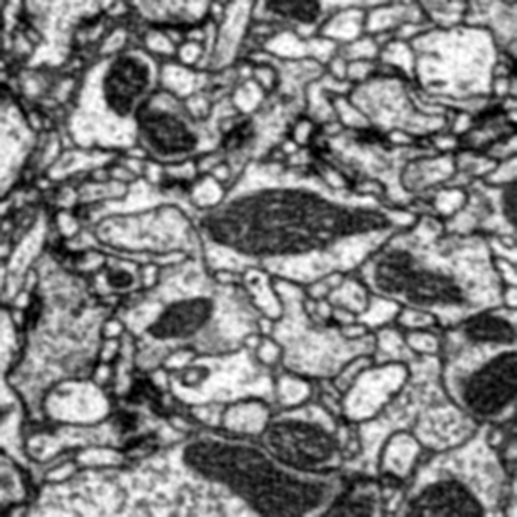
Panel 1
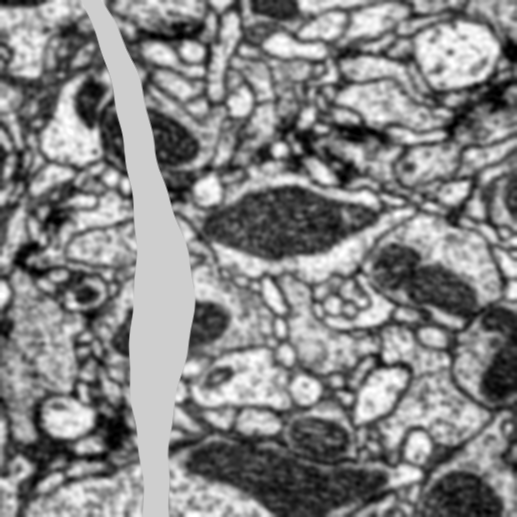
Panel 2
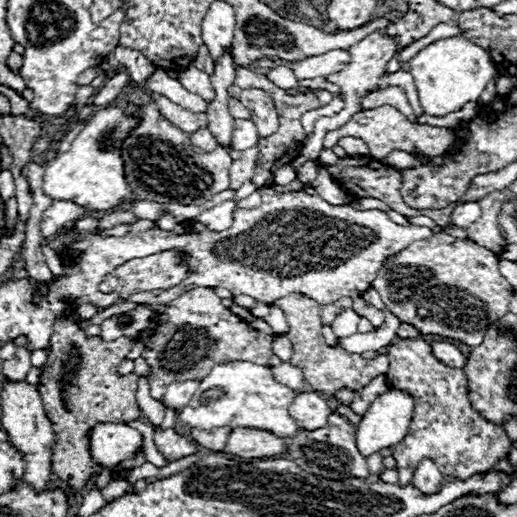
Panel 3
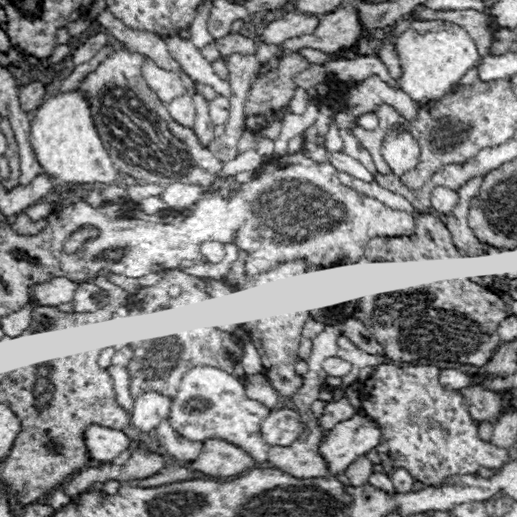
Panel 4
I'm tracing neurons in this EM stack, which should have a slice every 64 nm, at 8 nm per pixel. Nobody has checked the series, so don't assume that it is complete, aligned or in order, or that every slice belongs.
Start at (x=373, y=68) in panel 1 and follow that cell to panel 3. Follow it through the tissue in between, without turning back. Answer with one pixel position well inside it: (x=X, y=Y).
(x=394, y=95)

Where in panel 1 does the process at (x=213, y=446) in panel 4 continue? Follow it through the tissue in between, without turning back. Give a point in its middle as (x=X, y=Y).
(x=248, y=418)

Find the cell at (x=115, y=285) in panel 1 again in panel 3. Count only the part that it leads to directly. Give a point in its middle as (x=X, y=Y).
(x=133, y=323)

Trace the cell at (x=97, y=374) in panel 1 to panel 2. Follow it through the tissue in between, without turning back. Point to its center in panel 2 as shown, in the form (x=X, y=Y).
(x=83, y=392)

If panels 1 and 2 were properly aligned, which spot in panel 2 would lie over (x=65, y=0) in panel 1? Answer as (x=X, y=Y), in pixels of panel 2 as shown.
(x=39, y=12)

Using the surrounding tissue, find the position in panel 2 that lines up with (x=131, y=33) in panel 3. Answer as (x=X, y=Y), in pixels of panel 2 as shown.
(x=121, y=3)

